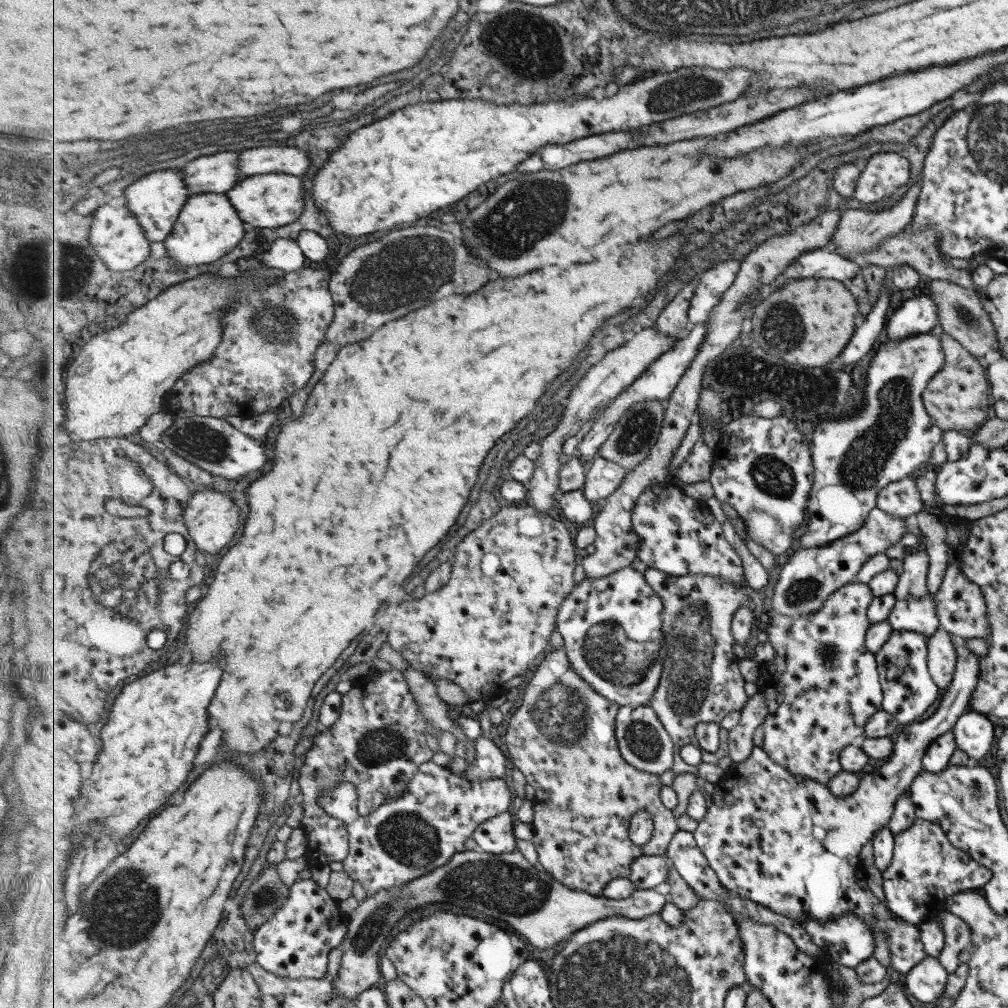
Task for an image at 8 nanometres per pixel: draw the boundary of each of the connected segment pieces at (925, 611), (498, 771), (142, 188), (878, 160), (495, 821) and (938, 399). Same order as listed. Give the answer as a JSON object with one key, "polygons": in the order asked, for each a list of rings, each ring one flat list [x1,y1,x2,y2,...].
{"polygons":[[[925,593,922,597,905,597,894,602,886,622,891,630,907,630,929,637,940,627,936,615,934,596]],[[483,736,475,740,476,759,471,761,463,771,467,781,482,782,489,779,503,778,507,774,507,756,499,746]],[[159,170,145,178,137,179,126,188,126,206,138,217,139,224,145,228,146,237,151,242,164,242,174,231,174,224,178,222,186,200,191,198,190,188,181,170]],[[881,152,881,154,873,154,873,156,869,156,855,181,853,197,864,204,879,202,883,198,889,198,891,193,895,192,902,184,907,184,909,175,909,163,903,156,899,156,899,153]],[[507,811,481,824,472,838,486,853,492,855,511,854,518,850,514,826,514,816,511,817,511,814]],[[938,332,938,337,944,354,944,363,942,369,927,381,921,391,922,405,937,428,975,431,987,420,987,399,990,395,986,370,948,334]]]}

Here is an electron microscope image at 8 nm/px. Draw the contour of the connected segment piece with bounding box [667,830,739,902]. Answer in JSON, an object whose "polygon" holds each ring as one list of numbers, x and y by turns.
{"polygon":[[677,831,667,856,681,876,694,888,699,898,725,902,733,895,739,895,719,880,718,873,711,868,708,858,702,848,699,848,694,833]]}

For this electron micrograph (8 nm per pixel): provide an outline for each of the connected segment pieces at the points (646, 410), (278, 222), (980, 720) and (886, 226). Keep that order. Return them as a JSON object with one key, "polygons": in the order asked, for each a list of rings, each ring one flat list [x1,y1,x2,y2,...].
{"polygons":[[[660,400,633,403,599,449,598,458,616,462,628,472,634,471,651,454,653,447,658,443,668,405,668,402]],[[265,173,246,177,226,192,244,222,260,228,279,228,295,222,305,208,303,178,295,174]],[[965,710,950,729,956,748,965,752,972,763,993,751,993,724,986,715]],[[919,173,916,176,916,181,910,186,910,189,889,208,868,212,861,209,847,209,842,211,836,231,831,235,828,246,824,248,841,255,844,259,859,262,862,254,872,251,872,248,878,247,878,244,882,243,883,239,899,232,907,223,911,222,914,216,914,204,920,191,921,176,922,173]]]}

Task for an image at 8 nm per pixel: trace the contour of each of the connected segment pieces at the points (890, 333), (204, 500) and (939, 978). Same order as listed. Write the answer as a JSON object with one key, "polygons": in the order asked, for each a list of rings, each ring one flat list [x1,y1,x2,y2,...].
{"polygons":[[[921,287,916,296,903,301,886,322,887,340,899,340,904,336,935,332,937,307]],[[213,487,206,488,194,493,187,506,185,522,198,550,207,556,216,555,229,546,235,540,235,534,241,530,241,510,229,496,213,490]],[[925,955,905,973,905,988,920,1003,933,1005,944,994,947,976,937,957]]]}

